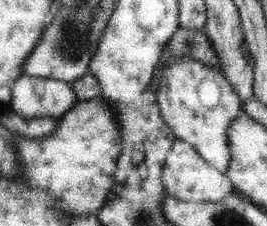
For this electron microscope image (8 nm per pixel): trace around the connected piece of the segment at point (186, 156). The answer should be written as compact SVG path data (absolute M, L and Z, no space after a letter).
M177 138L173 141L171 150L166 154L163 164L162 182L167 195L183 202L219 202L235 194L235 189L226 175L211 167L194 149L194 146Z

